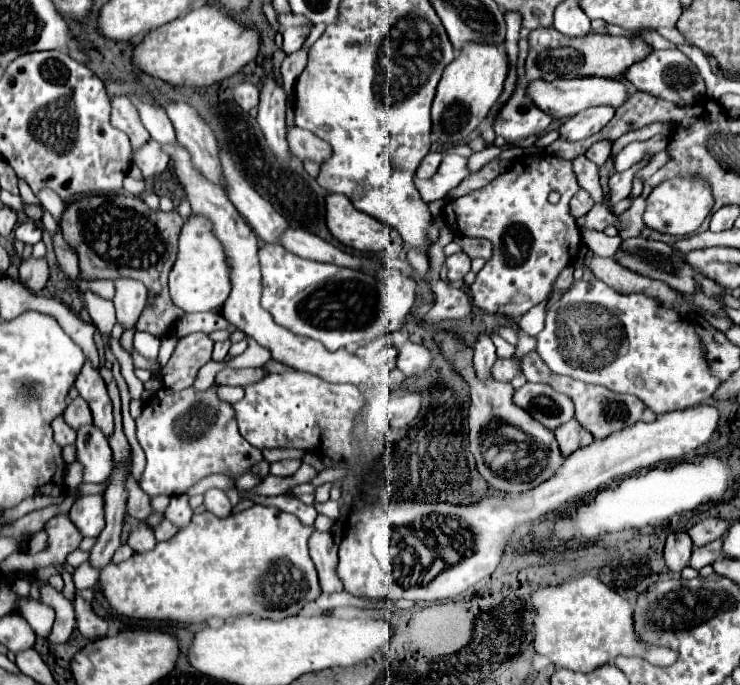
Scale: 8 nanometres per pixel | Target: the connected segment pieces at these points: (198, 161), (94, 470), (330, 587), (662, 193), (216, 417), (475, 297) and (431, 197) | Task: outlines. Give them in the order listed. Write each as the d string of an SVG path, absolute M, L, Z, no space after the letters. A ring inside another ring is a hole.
M186 103L166 105L166 113L176 129L178 143L192 155L196 171L212 183L220 183L220 149L212 135L212 129L200 119L200 115Z
M84 425L76 433L78 461L84 465L84 481L86 483L106 481L114 469L114 457L106 435L96 425Z
M314 531L310 537L310 557L318 569L320 587L326 593L342 591L340 577L336 575L336 563L338 563L338 547L330 533Z
M696 175L676 177L676 179L660 183L650 193L648 207L644 213L644 221L648 223L648 227L652 227L656 231L682 237L682 235L694 233L702 225L702 221L710 213L712 205L714 205L714 199L712 199L710 187L708 187L708 183L704 183L704 179L698 179Z
M216 383L206 391L196 391L194 387L172 391L162 387L148 397L142 415L136 419L136 437L146 453L146 469L140 487L150 497L182 495L212 473L238 479L262 459L262 451L240 435L232 405L220 401L216 387Z
M538 153L518 157L508 171L492 183L448 201L444 207L446 223L460 235L484 237L492 241L494 257L470 285L472 303L486 313L502 313L512 321L528 309L548 299L554 279L564 267L576 261L582 237L576 219L570 217L568 203L580 189L568 159ZM552 191L560 193L560 203L548 203Z
M444 155L438 173L432 179L418 179L416 189L420 191L422 199L426 203L444 199L451 189L454 189L458 183L462 183L470 175L468 169L468 159L460 155Z

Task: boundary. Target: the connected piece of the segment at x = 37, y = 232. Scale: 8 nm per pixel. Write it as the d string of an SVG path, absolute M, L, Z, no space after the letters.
M24 221L24 223L20 223L16 229L14 229L14 235L16 235L16 239L20 239L22 243L30 243L30 245L34 245L34 243L38 243L40 239L42 239L42 229L34 223L34 221Z

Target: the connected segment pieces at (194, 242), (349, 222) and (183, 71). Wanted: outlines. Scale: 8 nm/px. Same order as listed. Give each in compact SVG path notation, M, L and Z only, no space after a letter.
M192 213L180 231L178 259L170 271L172 301L186 313L212 311L228 299L230 289L232 285L228 279L228 265L224 263L224 247L220 247L220 241L216 239L216 235L212 235L208 219Z
M340 193L326 197L326 225L334 239L358 251L378 253L392 242L391 228L386 223L364 215Z
M204 5L190 9L184 17L150 31L134 47L132 65L170 85L208 87L238 73L246 63L254 61L258 55L258 45L260 33L226 17L218 7Z

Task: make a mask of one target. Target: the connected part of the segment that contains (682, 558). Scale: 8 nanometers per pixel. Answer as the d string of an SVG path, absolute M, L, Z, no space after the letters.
M672 531L672 533L668 533L666 549L664 549L666 565L672 571L680 573L688 565L690 555L692 555L692 541L690 541L688 533L686 531Z

